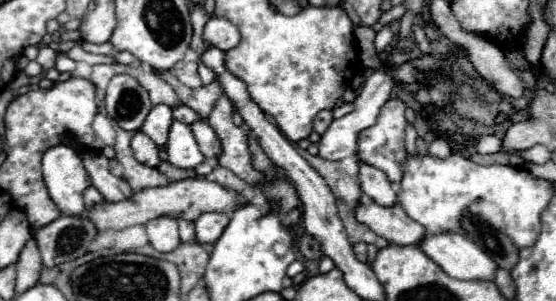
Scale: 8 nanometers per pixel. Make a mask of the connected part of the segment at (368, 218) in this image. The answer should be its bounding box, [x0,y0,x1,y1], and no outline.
[356,202,426,246]

